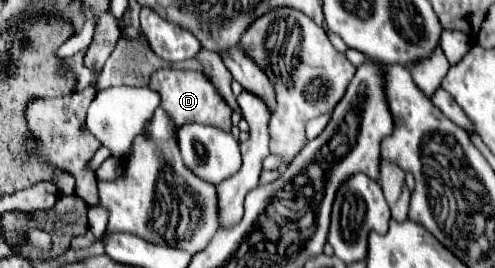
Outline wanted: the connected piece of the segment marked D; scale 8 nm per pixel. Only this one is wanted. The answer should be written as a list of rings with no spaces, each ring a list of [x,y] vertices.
[[[161,68],[151,76],[149,88],[161,94],[161,106],[163,110],[167,110],[169,118],[175,122],[177,128],[187,122],[197,122],[231,132],[231,108],[225,104],[225,100],[217,94],[217,90],[207,82],[207,78],[201,72]]]

